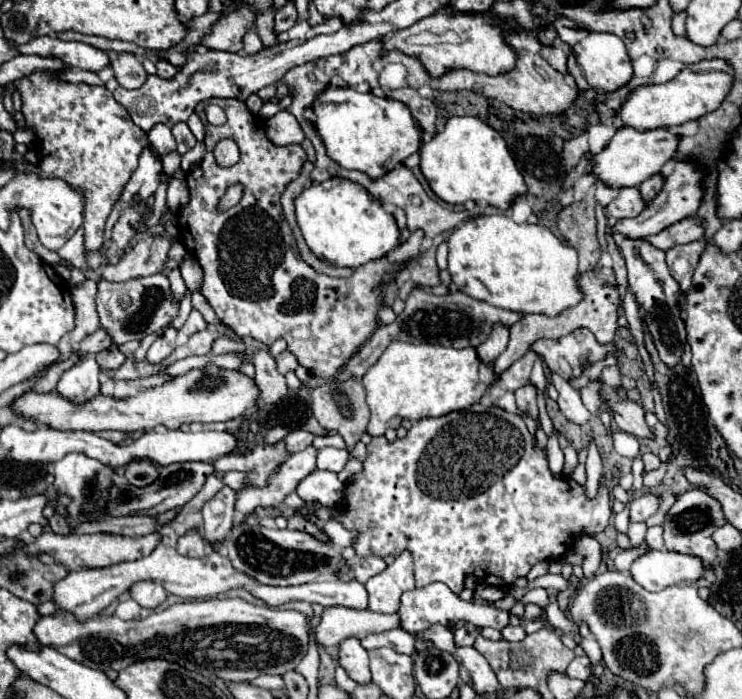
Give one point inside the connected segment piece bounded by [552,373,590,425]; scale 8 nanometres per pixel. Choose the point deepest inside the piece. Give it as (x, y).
(570, 404)

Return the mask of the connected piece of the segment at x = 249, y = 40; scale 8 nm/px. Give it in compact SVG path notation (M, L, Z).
M250 29L250 33L246 33L246 37L242 39L242 43L244 43L244 51L248 53L248 55L252 55L252 53L258 53L264 45L262 45L262 41L260 41L260 37L256 35L256 31L254 29Z

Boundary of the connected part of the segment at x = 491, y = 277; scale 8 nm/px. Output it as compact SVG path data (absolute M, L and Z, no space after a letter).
M482 215L456 227L448 239L448 271L452 275L452 289L464 291L472 299L486 301L494 307L510 309L516 313L538 313L554 317L568 307L582 301L578 285L578 251L560 241L548 227L514 223L506 215Z

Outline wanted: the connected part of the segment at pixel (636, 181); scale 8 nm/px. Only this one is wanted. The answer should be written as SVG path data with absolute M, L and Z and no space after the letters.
M622 127L622 129L616 131L610 145L602 153L592 157L592 161L594 161L592 171L600 181L604 181L612 187L640 185L648 177L660 173L662 167L670 159L674 159L674 153L678 149L678 141L680 141L680 137L670 133L668 129L650 129L646 133L638 133L638 129Z

